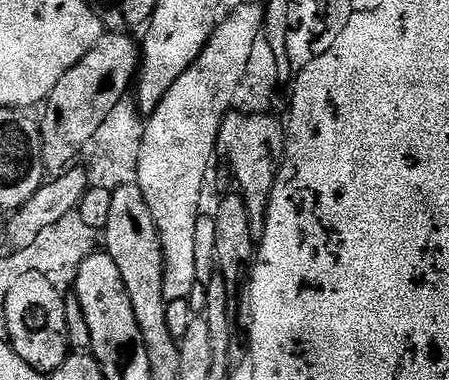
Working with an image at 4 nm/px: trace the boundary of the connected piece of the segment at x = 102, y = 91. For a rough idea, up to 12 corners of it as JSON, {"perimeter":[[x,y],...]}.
{"perimeter":[[125,32],[49,93],[39,118],[46,171],[72,167],[139,74]]}

